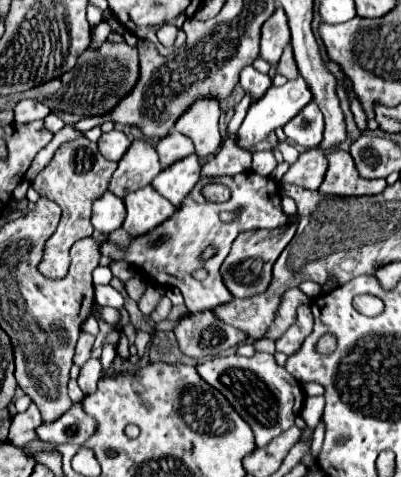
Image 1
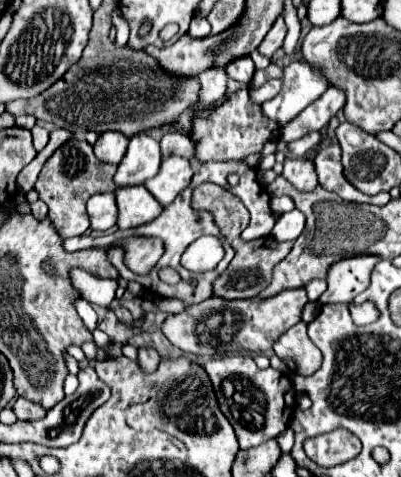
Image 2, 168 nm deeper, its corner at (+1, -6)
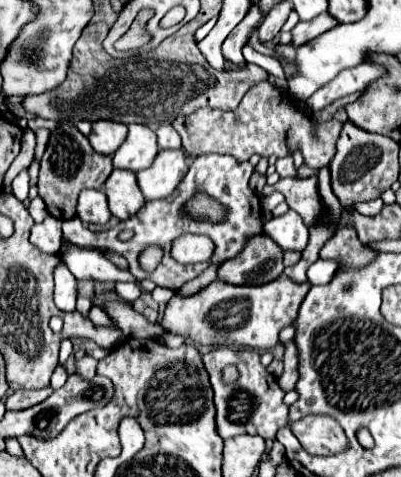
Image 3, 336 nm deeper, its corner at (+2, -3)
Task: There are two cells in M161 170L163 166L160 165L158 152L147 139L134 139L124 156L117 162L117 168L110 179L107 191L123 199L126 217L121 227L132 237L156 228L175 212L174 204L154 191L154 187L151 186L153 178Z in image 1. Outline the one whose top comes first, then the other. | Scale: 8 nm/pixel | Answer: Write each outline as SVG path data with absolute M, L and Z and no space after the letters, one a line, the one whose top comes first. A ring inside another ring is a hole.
M147 139L131 142L128 150L117 162L117 168L110 179L107 191L124 199L127 192L134 192L149 186L153 178L163 170L155 146Z
M151 185L127 192L123 204L126 217L121 227L132 237L156 228L175 212L174 204L154 191Z

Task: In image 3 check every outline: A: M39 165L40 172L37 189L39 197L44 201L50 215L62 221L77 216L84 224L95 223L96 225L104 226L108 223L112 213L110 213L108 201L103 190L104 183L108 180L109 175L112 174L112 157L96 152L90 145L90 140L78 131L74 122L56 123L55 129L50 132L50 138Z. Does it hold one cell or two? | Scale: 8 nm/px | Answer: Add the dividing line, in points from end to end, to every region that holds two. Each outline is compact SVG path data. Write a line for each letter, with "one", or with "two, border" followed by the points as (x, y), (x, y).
A: two, border (102, 190), (84, 188), (77, 195), (76, 215)

